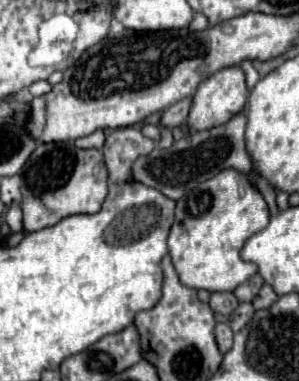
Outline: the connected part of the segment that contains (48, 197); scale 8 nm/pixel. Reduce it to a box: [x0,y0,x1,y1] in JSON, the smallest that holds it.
[22,142,108,232]

